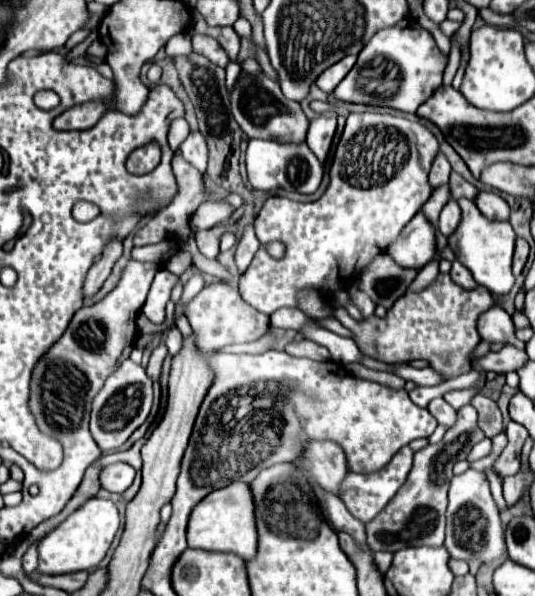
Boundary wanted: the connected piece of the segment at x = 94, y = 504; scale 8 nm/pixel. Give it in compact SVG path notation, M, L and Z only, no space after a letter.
M91 498L41 540L37 570L51 576L79 570L93 570L105 558L117 530L119 530L119 512L115 504L111 500Z

